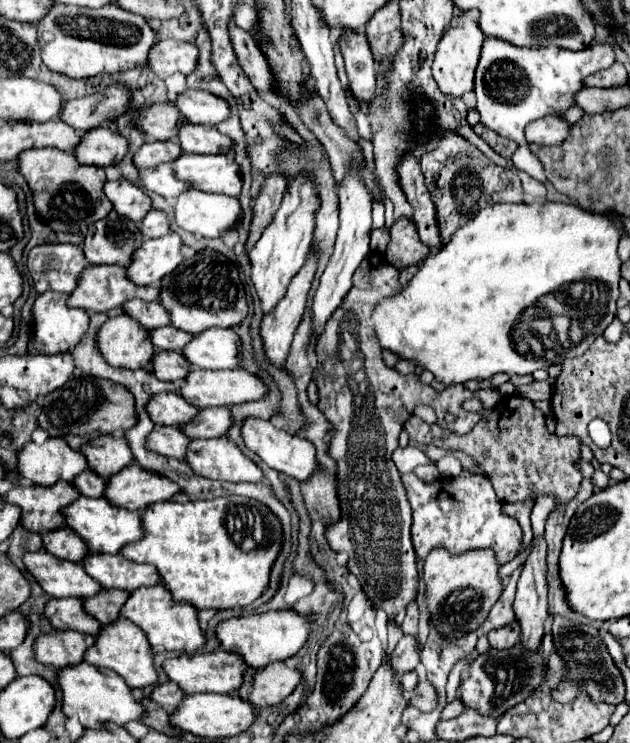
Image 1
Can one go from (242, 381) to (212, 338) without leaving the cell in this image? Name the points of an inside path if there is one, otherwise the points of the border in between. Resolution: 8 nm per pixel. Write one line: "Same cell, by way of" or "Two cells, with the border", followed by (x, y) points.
Two cells, with the border (191, 367), (205, 368), (208, 370), (229, 370), (240, 367)

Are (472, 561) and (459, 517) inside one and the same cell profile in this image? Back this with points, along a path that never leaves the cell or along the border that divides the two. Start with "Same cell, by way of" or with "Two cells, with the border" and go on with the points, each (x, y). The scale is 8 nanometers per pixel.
Two cells, with the border (424, 560), (436, 548), (445, 548), (448, 552), (451, 552), (451, 555), (490, 549), (494, 551), (499, 567)

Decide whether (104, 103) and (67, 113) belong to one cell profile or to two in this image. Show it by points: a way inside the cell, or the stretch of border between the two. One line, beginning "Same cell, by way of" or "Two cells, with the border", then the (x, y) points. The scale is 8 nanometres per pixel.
Same cell, by way of (90, 120)

